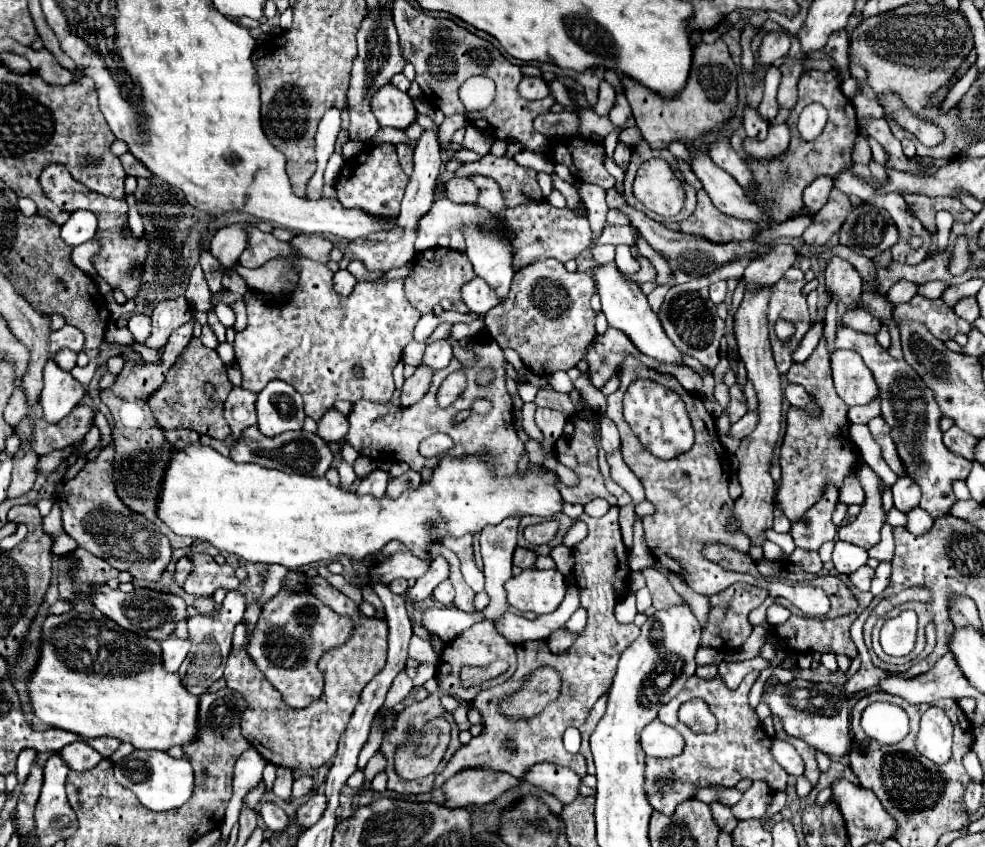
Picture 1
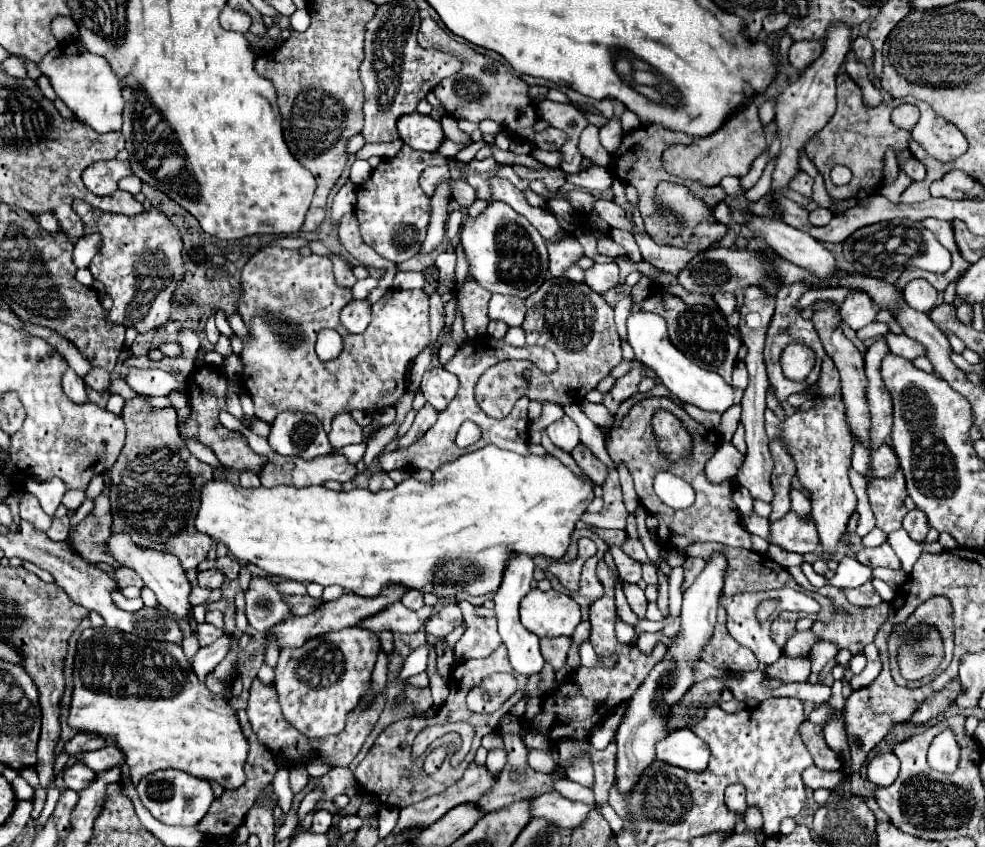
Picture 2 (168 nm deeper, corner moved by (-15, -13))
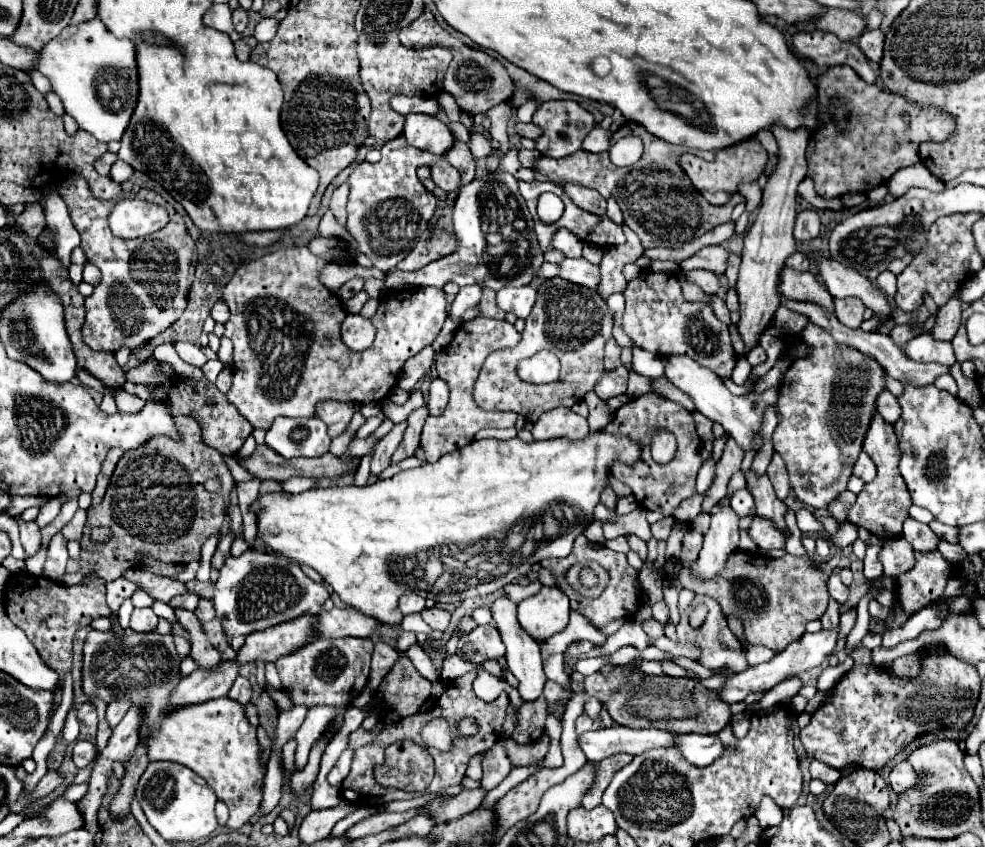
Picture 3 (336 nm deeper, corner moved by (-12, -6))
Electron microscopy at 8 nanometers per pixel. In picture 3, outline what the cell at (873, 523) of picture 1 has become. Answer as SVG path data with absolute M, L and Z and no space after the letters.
M899 538L883 544L883 550L879 552L879 560L885 568L885 576L897 578L915 566L915 550L913 546L909 546L905 538Z

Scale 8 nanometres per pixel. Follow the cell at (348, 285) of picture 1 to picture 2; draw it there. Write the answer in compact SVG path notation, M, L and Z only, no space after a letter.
M368 299L348 301L340 313L340 321L346 331L362 333L370 323L370 301Z

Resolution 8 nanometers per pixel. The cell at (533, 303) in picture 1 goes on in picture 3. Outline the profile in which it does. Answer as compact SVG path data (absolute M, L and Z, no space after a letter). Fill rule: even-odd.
M563 278L543 280L537 290L537 302L533 312L525 320L523 338L515 348L493 352L481 366L475 382L473 398L483 410L507 410L523 414L525 420L537 422L537 418L557 406L571 408L583 400L583 394L593 390L597 378L603 374L603 346L611 336L613 318L605 300L585 286L573 286ZM547 348L561 360L561 376L551 384L527 384L517 376L517 362L531 358L539 350Z

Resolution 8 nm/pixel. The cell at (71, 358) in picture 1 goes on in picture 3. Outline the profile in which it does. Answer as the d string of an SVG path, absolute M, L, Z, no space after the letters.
M115 390L113 392L113 398L117 402L117 408L119 412L129 412L129 414L135 414L135 412L141 412L141 408L145 406L145 400L133 396L133 394L127 394L125 390Z

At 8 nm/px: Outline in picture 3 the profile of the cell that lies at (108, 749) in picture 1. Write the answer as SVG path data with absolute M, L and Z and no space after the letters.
M79 740L73 748L73 762L77 768L85 768L87 762L91 762L97 756L97 748L95 744L87 742L87 740Z

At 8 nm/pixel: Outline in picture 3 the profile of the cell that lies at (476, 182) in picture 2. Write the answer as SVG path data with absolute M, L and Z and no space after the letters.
M455 142L455 146L453 146L445 156L447 156L447 160L459 170L463 184L467 184L469 180L475 178L475 160L473 160L473 156L471 156L467 144Z

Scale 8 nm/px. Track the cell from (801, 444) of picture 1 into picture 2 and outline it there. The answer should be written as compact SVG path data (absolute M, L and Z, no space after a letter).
M788 511L782 519L770 523L770 543L780 545L786 551L812 553L818 547L818 529L812 515L802 519L796 511Z

